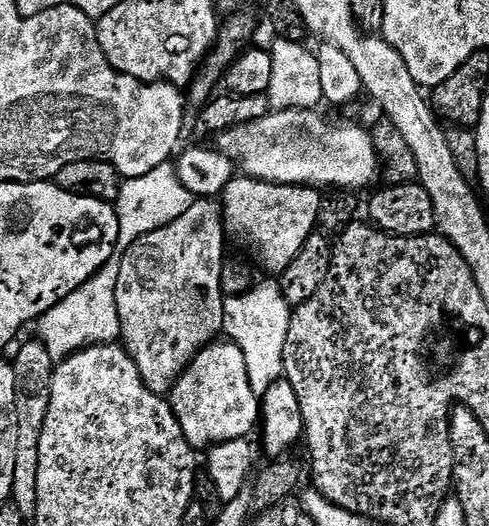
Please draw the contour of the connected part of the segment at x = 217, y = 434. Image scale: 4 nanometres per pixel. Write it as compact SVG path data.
M215 341L202 350L178 376L172 388L172 406L178 416L186 439L195 448L206 449L215 443L224 443L228 439L245 439L253 436L254 426L260 423L260 395L254 391L248 373L248 364L234 343Z

